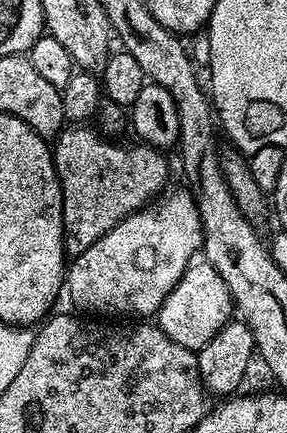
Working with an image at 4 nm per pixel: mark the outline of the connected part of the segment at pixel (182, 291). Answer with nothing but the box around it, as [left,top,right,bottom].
[158,260,233,352]

